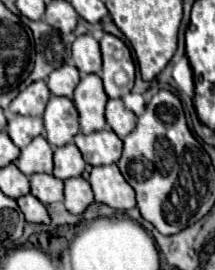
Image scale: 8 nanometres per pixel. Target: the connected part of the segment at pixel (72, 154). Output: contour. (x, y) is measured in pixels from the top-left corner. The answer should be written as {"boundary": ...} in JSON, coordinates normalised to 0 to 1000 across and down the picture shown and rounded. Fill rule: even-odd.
{"boundary":[[[307,533],[288,548],[251,548],[251,652],[279,667],[316,667],[335,652],[372,652],[391,637],[391,585],[353,533]]]}

